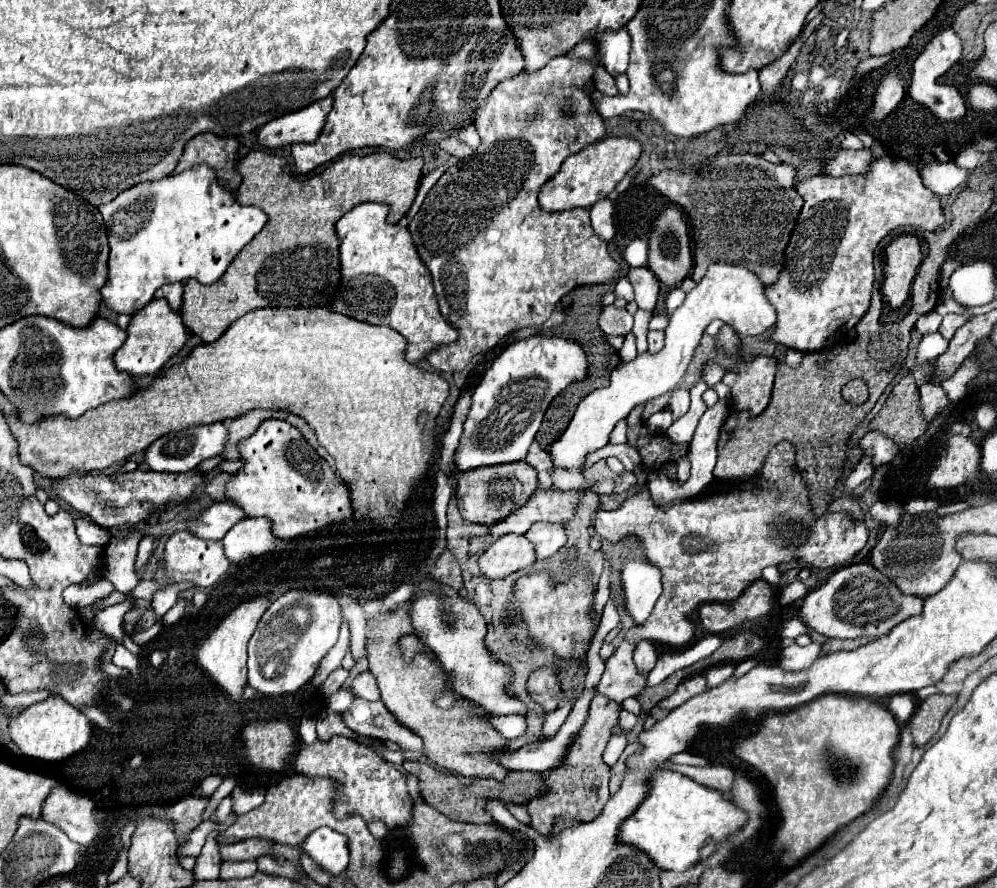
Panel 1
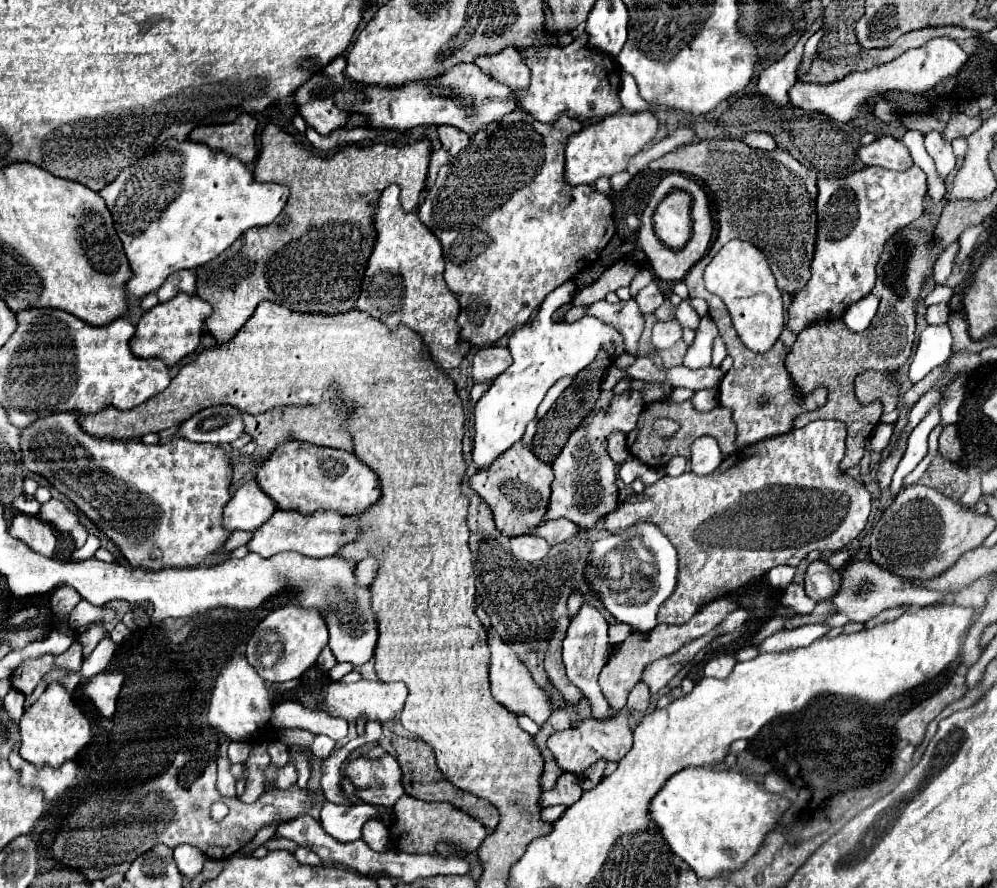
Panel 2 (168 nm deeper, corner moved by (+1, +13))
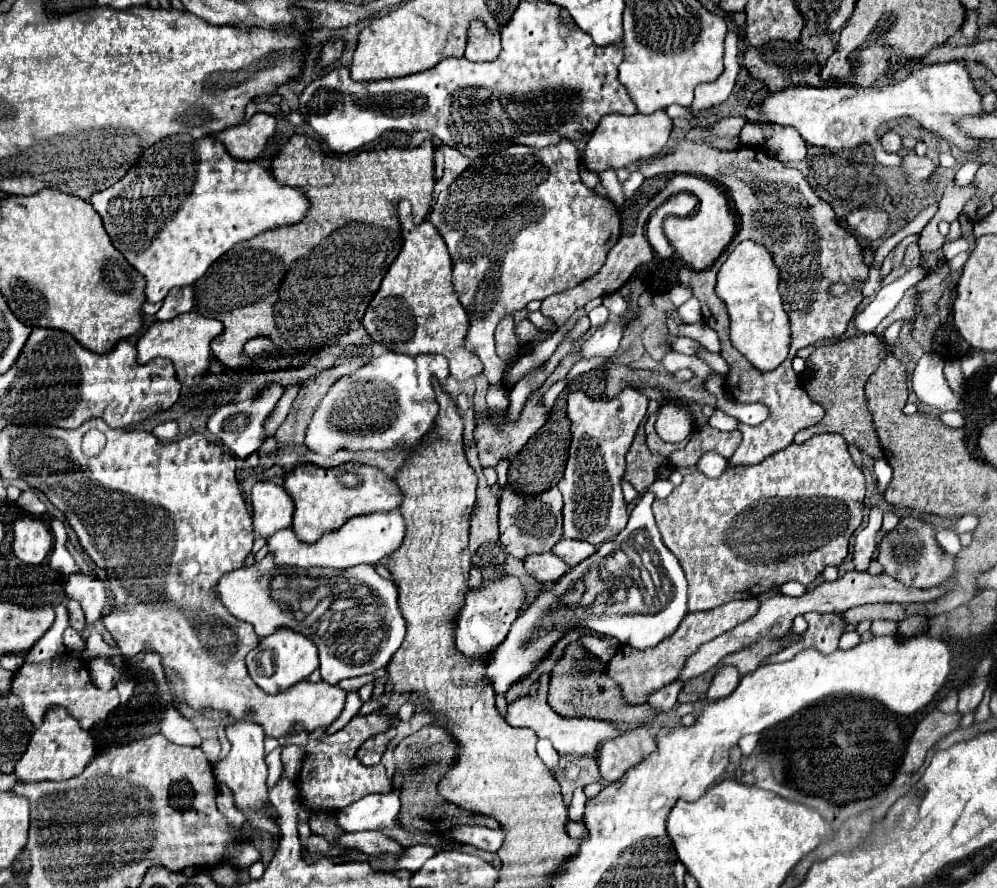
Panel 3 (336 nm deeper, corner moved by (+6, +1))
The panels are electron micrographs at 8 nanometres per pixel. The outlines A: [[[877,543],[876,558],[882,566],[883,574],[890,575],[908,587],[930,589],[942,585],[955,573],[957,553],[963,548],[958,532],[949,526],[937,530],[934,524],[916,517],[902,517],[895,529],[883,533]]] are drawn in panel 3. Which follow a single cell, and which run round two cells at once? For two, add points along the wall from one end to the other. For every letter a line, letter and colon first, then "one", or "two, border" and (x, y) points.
A: two, border (937, 530), (934, 535), (935, 540), (948, 553), (956, 555)

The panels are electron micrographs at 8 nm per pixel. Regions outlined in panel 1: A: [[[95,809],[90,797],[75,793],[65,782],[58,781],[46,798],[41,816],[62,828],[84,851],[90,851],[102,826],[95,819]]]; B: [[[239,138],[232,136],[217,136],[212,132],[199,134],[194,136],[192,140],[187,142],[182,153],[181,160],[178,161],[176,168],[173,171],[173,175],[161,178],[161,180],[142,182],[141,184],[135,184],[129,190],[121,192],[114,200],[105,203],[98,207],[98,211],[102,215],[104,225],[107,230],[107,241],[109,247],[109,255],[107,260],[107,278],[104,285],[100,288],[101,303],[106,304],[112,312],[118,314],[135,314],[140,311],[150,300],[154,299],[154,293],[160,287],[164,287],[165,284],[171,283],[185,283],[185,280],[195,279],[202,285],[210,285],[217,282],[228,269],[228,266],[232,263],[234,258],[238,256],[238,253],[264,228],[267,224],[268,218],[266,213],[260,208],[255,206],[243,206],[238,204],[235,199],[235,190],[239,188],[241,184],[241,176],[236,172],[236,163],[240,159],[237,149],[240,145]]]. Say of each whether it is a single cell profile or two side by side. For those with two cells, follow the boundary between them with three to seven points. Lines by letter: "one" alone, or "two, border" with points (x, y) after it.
A: one
B: two, border (173, 175), (193, 165), (204, 163), (212, 170), (215, 178), (223, 186), (234, 192)

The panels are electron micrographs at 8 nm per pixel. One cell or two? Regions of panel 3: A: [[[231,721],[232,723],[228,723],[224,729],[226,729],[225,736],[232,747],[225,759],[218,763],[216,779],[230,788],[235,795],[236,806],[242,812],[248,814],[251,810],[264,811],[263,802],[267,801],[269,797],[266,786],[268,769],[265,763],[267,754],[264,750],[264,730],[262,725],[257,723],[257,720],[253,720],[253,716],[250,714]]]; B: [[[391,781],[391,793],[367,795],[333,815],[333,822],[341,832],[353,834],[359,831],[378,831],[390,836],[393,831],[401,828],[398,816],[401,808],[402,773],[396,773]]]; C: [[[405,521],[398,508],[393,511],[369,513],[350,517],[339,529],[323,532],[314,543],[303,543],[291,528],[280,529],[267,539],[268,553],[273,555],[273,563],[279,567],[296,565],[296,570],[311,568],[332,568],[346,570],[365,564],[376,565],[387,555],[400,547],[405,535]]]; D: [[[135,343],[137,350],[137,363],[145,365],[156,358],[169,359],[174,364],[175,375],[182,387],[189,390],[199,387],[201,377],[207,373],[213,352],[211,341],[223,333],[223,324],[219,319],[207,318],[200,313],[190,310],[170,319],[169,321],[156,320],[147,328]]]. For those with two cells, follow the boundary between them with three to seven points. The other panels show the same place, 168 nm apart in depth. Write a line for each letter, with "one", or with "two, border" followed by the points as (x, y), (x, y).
A: one
B: one
C: one
D: one

